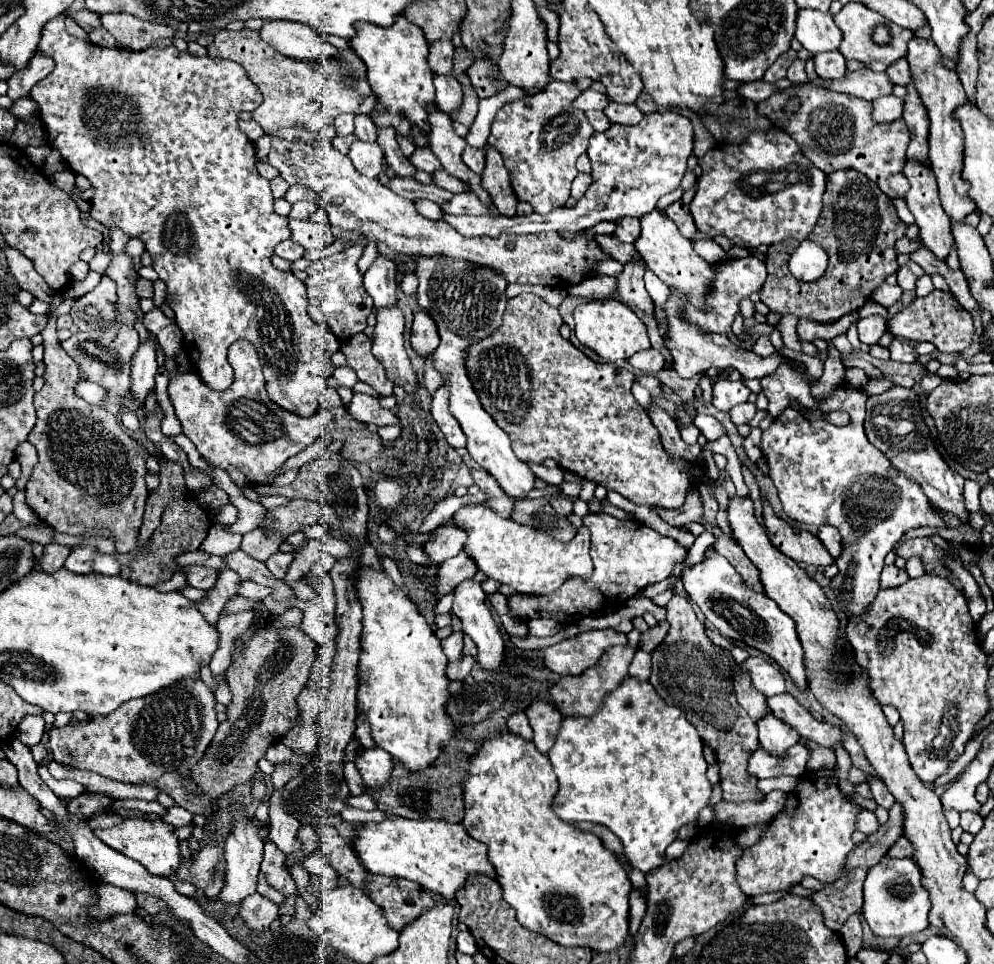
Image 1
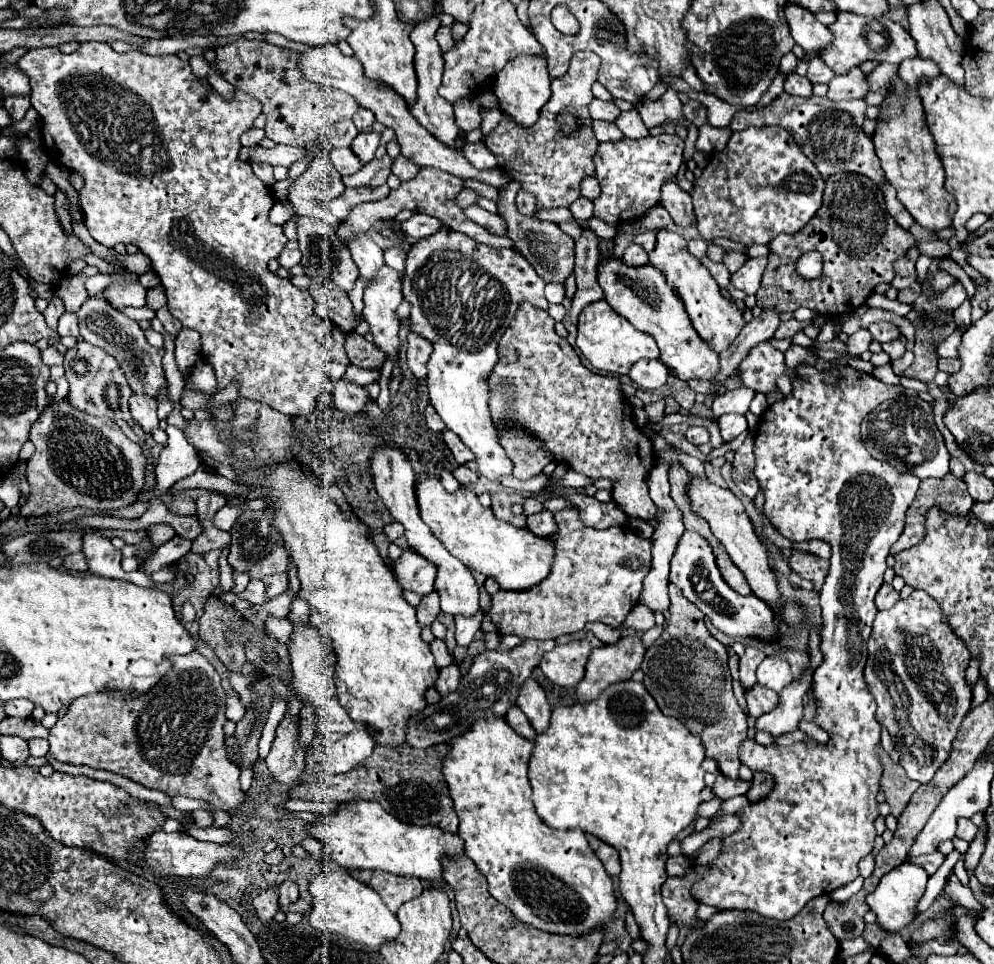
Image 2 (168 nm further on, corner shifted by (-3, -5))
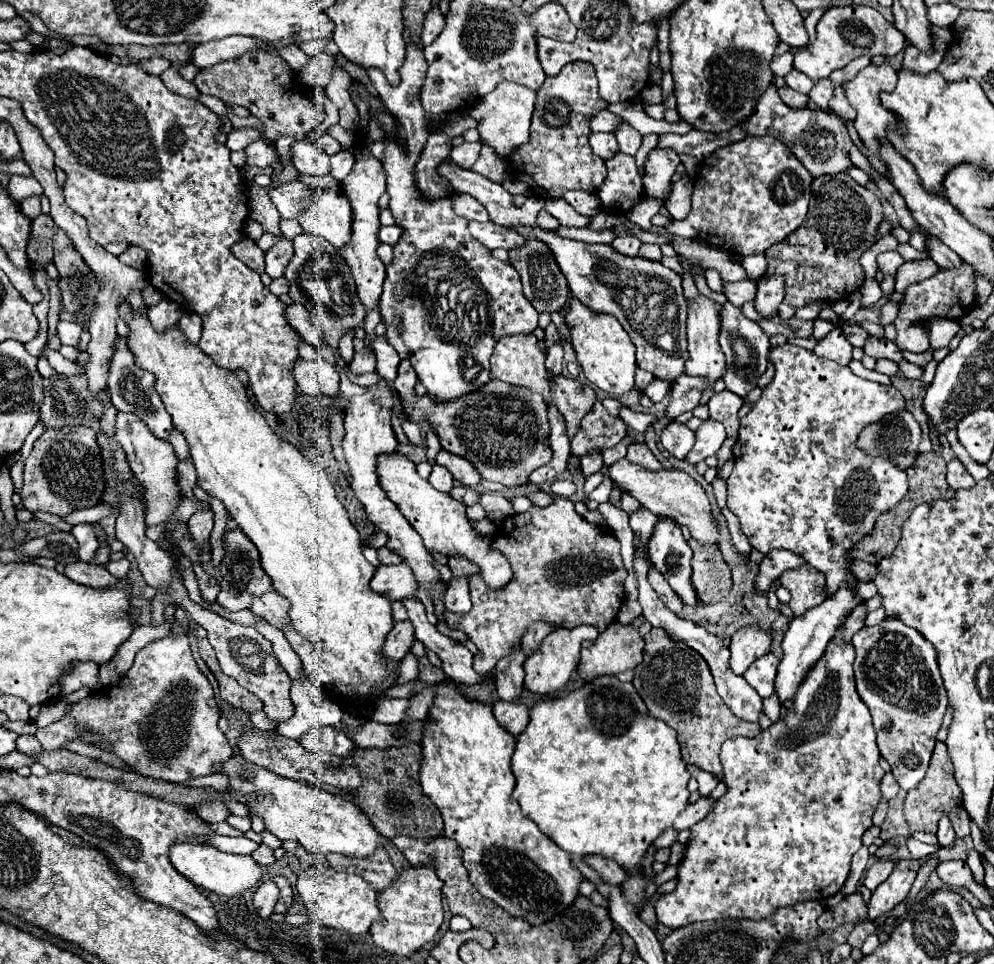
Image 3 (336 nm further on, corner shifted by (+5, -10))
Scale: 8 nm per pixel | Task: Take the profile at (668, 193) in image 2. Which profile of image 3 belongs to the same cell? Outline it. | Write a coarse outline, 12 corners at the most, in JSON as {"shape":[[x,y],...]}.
{"shape":[[655,148],[645,162],[647,198],[669,200],[679,156]]}

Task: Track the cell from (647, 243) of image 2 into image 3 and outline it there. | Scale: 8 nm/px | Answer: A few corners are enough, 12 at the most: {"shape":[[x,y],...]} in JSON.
{"shape":[[641,244],[639,256],[649,260],[663,258],[657,244]]}

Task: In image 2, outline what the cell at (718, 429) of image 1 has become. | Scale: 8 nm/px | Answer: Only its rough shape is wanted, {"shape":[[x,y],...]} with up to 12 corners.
{"shape":[[689,427],[685,439],[693,445],[709,443],[705,427]]}

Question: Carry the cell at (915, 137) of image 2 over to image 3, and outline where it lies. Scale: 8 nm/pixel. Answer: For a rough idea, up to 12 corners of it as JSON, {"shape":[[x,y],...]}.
{"shape":[[869,64],[845,90],[857,108],[855,128],[865,148],[881,158],[881,138],[899,116],[881,104],[897,72]]}

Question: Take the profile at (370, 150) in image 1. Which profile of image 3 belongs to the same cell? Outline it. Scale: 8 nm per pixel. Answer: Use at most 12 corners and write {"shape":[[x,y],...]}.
{"shape":[[307,140],[291,146],[305,176],[327,176],[329,156]]}

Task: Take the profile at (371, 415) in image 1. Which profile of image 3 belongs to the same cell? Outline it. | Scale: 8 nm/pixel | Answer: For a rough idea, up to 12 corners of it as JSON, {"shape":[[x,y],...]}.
{"shape":[[299,360],[293,376],[307,396],[339,394],[339,374],[325,360]]}

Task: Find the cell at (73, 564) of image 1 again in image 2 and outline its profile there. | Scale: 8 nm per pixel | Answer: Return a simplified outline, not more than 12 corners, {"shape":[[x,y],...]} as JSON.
{"shape":[[97,531],[83,535],[89,571],[99,577],[125,579],[141,587],[169,593],[143,571],[125,573],[121,551]]}

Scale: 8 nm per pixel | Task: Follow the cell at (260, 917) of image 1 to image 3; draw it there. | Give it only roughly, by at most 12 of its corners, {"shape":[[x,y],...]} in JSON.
{"shape":[[263,880],[253,896],[261,918],[269,918],[279,898],[273,880]]}

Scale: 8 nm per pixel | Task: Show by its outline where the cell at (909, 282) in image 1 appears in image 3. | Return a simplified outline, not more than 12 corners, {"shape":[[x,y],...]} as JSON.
{"shape":[[897,250],[877,256],[885,276],[897,276],[905,260]]}

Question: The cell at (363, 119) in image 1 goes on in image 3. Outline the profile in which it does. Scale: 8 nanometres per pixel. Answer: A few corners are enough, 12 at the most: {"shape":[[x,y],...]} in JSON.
{"shape":[[341,150],[331,156],[331,176],[345,180],[355,166],[355,154]]}

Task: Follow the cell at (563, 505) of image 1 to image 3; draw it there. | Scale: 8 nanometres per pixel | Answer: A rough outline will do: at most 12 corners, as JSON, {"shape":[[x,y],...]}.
{"shape":[[483,494],[487,512],[513,516],[513,502],[501,494]]}

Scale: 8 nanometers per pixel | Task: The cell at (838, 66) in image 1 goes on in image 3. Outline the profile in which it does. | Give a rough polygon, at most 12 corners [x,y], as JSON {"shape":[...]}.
{"shape":[[791,70],[785,76],[789,88],[811,92],[815,84],[809,76]]}

